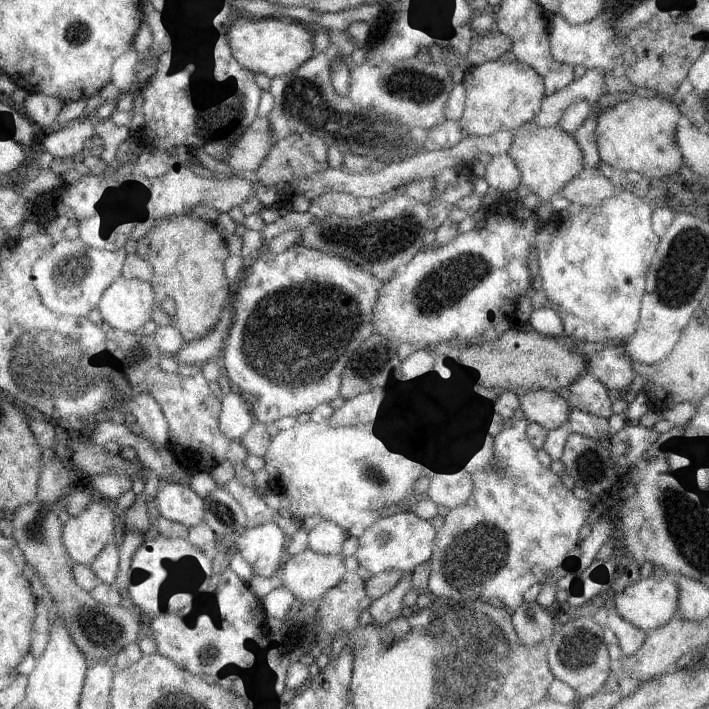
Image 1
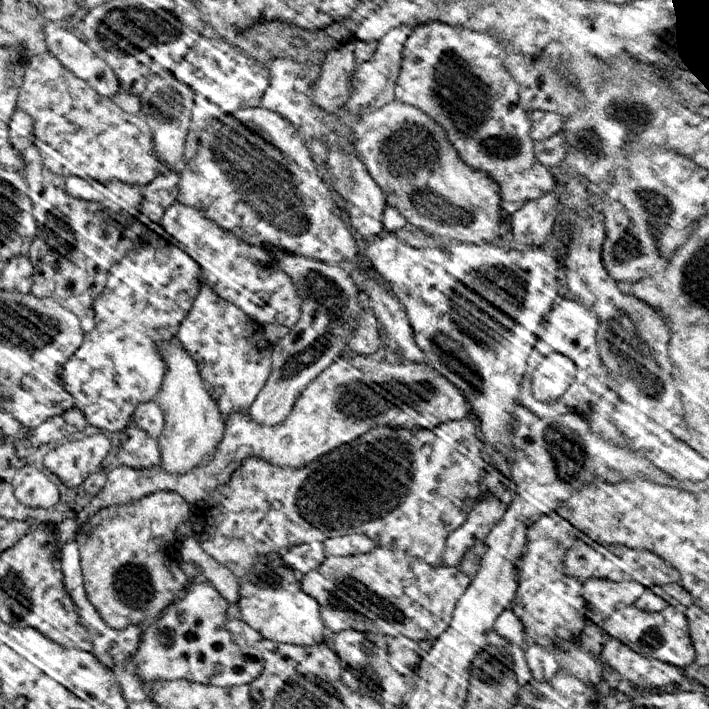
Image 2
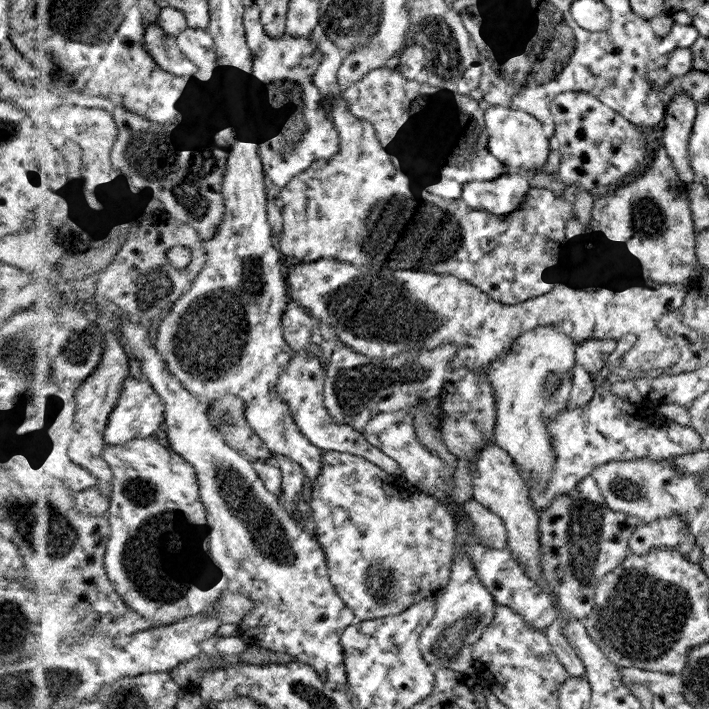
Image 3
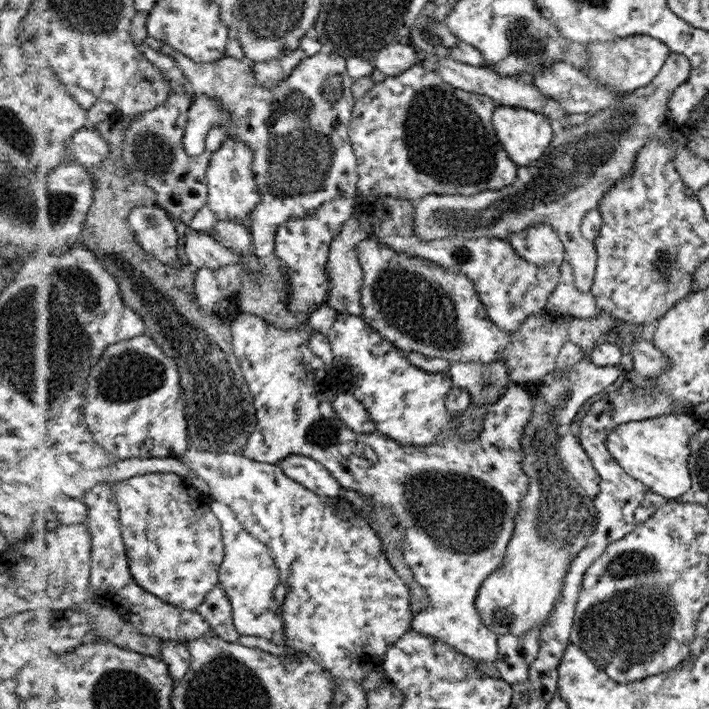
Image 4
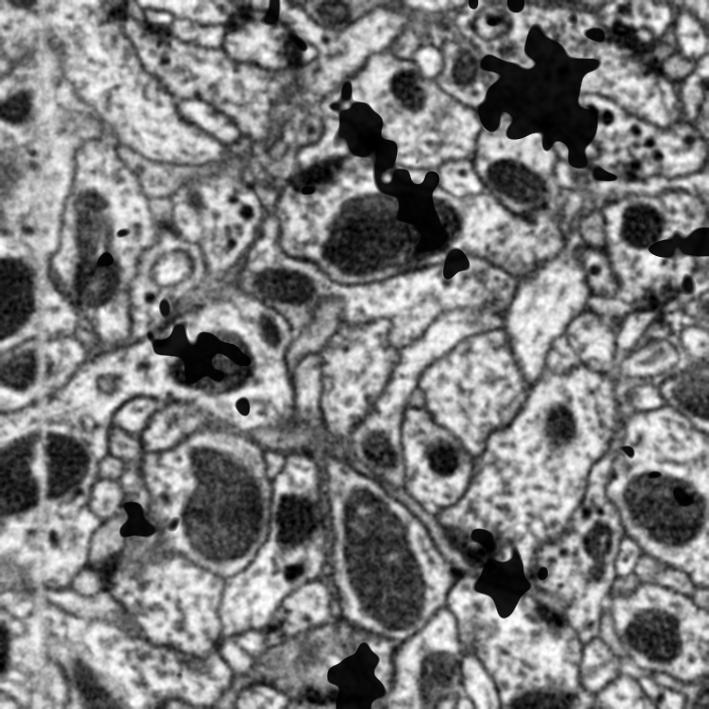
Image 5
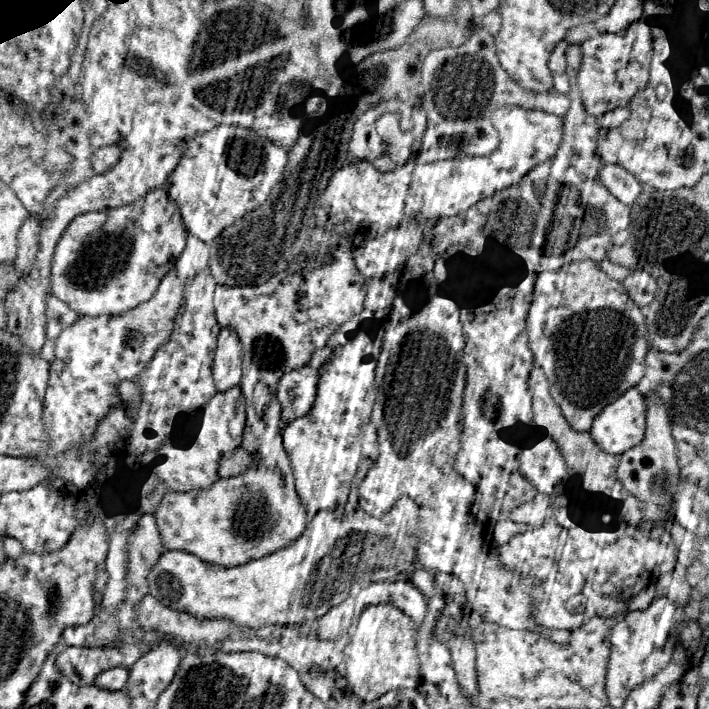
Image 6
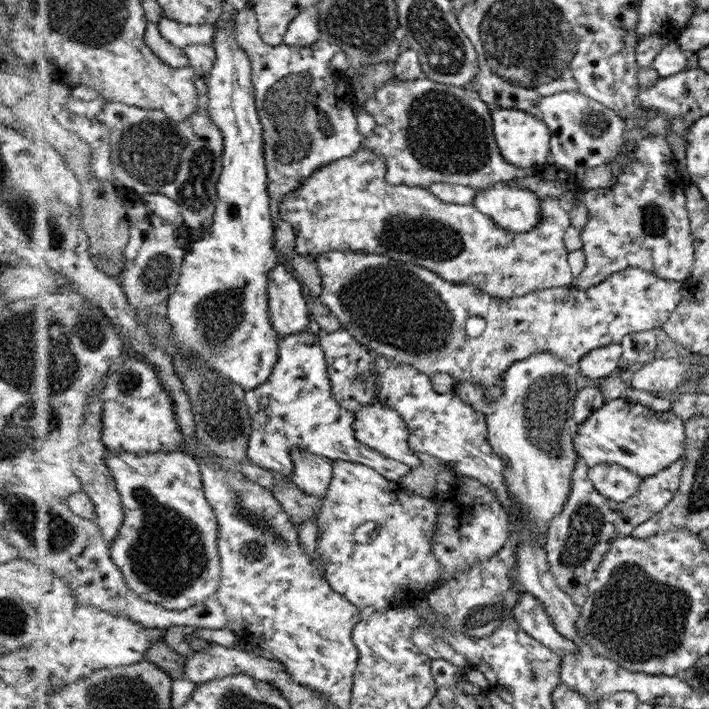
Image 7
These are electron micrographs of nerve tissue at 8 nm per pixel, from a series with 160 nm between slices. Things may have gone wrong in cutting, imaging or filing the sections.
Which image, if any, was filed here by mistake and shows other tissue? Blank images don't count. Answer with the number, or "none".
1

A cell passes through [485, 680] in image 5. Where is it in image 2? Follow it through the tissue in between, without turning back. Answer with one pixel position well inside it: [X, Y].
[75, 54]

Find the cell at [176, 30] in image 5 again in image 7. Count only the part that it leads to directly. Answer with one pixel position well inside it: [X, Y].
[151, 154]

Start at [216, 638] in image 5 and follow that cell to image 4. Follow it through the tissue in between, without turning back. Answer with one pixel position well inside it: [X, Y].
[175, 543]

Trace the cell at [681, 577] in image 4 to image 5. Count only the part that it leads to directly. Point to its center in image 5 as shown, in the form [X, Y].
[663, 631]

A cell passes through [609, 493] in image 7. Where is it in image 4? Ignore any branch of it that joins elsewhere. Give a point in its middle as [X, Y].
[574, 461]

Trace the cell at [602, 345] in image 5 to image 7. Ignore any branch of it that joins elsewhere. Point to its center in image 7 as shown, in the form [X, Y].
[599, 363]

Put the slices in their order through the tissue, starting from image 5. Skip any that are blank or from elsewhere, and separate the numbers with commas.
5, 2, 3, 7, 6, 4

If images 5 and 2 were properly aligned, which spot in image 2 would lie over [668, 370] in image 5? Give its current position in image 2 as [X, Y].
[57, 454]

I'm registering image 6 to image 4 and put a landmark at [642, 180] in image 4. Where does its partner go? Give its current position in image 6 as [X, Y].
[627, 552]

